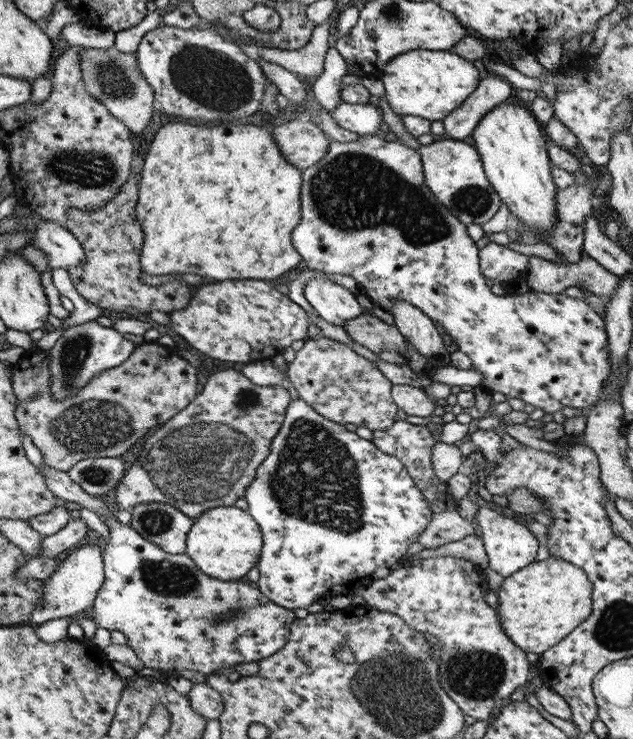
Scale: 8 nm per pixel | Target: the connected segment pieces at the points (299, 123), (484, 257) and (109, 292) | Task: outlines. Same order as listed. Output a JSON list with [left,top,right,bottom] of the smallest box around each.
[[270,118,327,170],[479,242,527,283],[64,169,194,314]]

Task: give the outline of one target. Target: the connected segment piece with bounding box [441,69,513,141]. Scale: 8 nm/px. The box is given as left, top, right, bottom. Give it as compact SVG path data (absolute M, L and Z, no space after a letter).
M482 69L482 75L475 90L459 107L441 120L445 134L450 139L463 140L472 133L475 125L479 124L481 118L491 108L495 108L512 93L512 85L491 71Z

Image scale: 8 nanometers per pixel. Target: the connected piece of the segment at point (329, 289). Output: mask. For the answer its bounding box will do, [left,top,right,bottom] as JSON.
[302,275,362,327]

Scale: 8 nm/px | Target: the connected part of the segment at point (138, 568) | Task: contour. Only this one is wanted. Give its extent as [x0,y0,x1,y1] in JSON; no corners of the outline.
[35,462,295,677]

